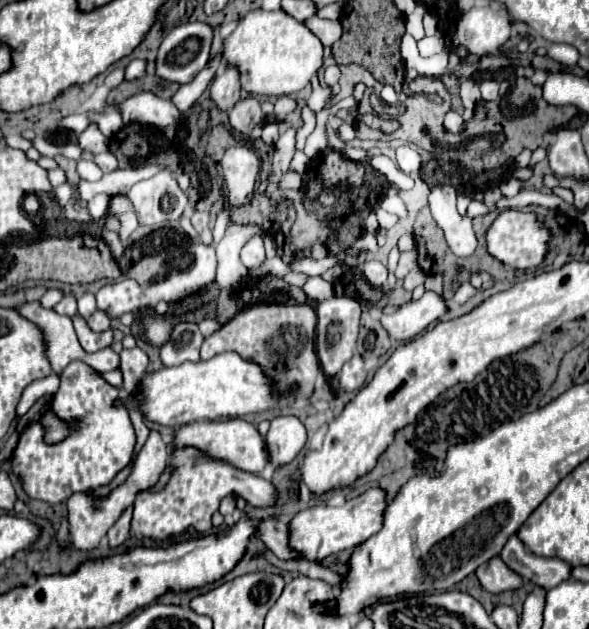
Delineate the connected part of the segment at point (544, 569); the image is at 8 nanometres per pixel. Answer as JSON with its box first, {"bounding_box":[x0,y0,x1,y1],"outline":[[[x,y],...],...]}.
{"bounding_box":[501,535,573,589],"outline":[[[513,535],[505,543],[505,547],[501,551],[501,559],[515,573],[519,573],[521,577],[525,577],[545,589],[553,589],[559,583],[567,581],[571,577],[571,569],[573,569],[569,563],[565,563],[561,559],[547,559],[547,557],[533,555],[531,551],[525,549],[523,541],[517,535]]]}

